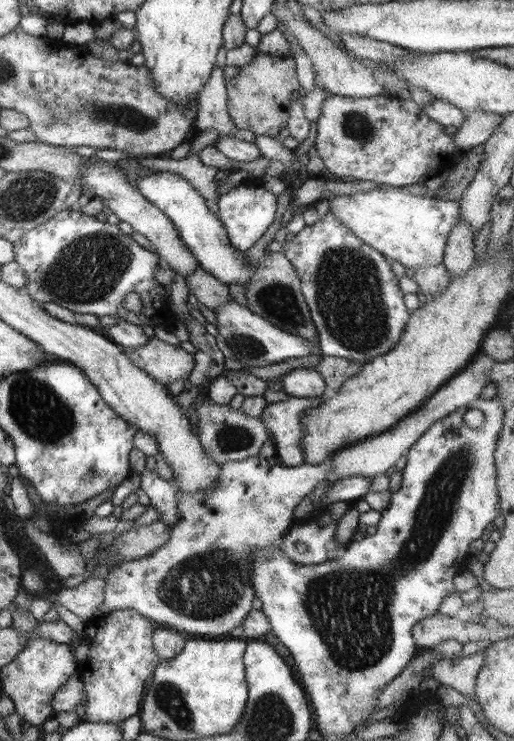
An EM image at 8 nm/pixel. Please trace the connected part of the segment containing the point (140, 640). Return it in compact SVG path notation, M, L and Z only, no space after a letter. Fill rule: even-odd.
M132 609L114 610L107 615L95 614L85 624L85 642L88 654L79 663L77 674L80 676L86 692L86 722L120 724L130 716L138 716L141 710L145 688L152 677L152 673L161 661L152 642L154 629L160 625L148 620L138 611Z

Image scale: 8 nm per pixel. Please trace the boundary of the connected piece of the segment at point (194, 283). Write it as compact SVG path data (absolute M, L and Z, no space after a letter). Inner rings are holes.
M201 265L196 272L185 278L185 283L190 294L196 296L200 303L214 312L216 307L232 299L228 285L220 282L210 272L206 272Z

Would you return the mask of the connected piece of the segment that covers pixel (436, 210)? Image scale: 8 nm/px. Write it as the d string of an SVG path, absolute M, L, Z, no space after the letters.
M372 190L369 192L360 192L356 194L330 194L330 197L328 199L322 199L322 201L329 202L329 210L332 211L332 214L352 232L358 239L362 240L362 242L369 244L372 248L375 248L375 250L378 250L386 259L388 259L390 262L396 261L406 269L418 269L422 267L428 267L428 266L436 266L443 262L444 259L444 252L445 252L445 246L446 241L448 241L448 237L450 237L450 233L452 233L452 229L458 225L458 220L460 217L460 203L457 201L450 201L446 202L444 200L440 199L434 199L433 197L426 197L426 196L412 196L411 193L409 194L400 194L400 192L380 192L380 190Z

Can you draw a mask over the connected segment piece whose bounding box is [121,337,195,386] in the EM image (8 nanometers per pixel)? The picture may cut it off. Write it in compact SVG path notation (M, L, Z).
M155 337L140 348L122 347L121 349L154 380L168 386L179 378L189 376L194 370L195 358L181 347L168 344Z

